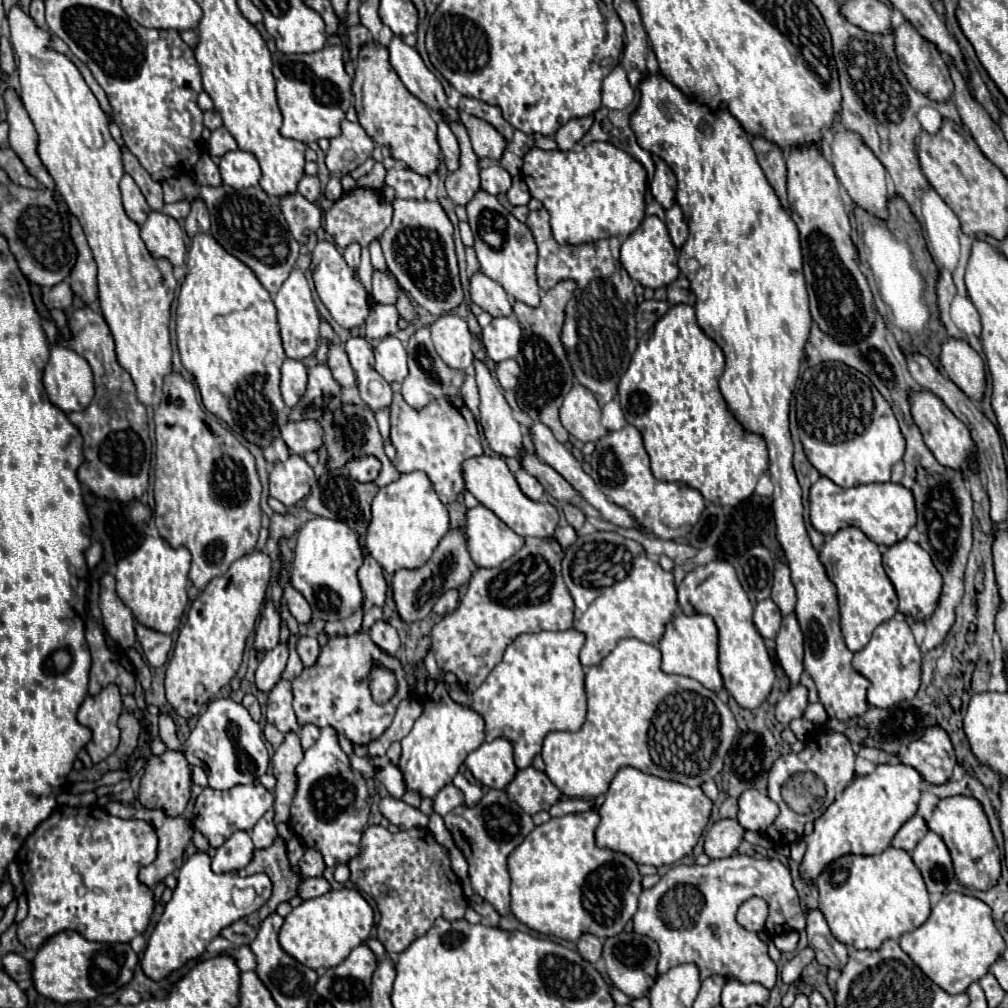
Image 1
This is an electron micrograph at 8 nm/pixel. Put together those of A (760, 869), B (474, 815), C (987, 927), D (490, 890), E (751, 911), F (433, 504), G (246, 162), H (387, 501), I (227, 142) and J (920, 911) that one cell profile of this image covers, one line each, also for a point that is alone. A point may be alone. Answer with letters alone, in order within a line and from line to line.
A
B D
C
E
F H
G
I
J

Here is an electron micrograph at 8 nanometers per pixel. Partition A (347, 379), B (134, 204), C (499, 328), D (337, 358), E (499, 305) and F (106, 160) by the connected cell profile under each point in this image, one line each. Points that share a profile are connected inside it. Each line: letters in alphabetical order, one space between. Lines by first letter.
A D
B
C
E
F

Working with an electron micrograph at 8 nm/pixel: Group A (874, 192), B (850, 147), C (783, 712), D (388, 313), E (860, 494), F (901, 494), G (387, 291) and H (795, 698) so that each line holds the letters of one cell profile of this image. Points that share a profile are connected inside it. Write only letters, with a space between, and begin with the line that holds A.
A B
C H
D
E F
G

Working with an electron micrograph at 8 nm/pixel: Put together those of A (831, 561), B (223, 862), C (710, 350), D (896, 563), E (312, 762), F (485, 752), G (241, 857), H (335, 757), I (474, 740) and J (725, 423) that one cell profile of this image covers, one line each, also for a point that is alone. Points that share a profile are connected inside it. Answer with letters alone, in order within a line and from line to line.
A
B G
C J
D
E H
F
I

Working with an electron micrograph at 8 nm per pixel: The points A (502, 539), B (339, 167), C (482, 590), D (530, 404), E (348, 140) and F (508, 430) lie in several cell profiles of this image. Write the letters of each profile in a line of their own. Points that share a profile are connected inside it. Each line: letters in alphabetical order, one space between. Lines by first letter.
A
B E
C
D
F

